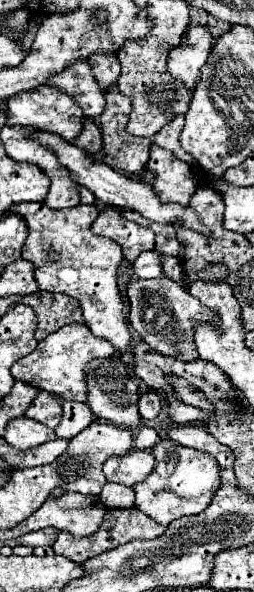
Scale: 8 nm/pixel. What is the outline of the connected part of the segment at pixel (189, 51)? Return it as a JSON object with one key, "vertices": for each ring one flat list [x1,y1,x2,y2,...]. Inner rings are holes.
{"vertices":[[189,26,189,32,183,36,183,44,177,46,175,50,171,50,171,54,169,54,169,74,183,80,183,84,189,90,193,90,195,84,199,82,199,74,201,74,199,70,209,56,211,44,213,44,213,38,211,38,211,34,207,32,205,26]]}

